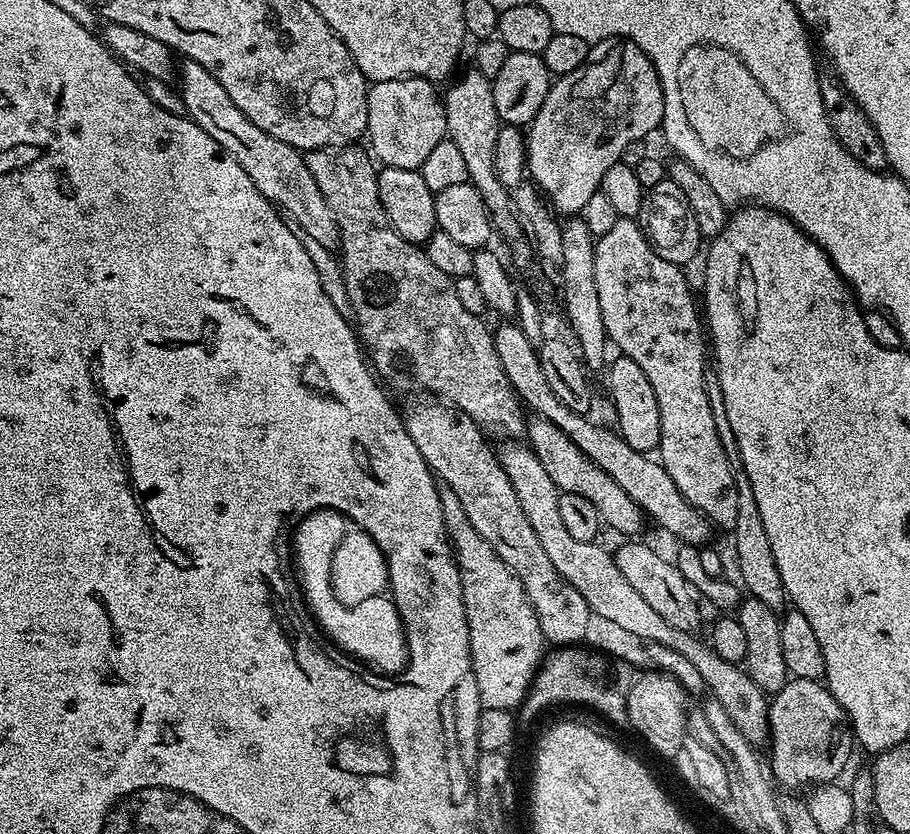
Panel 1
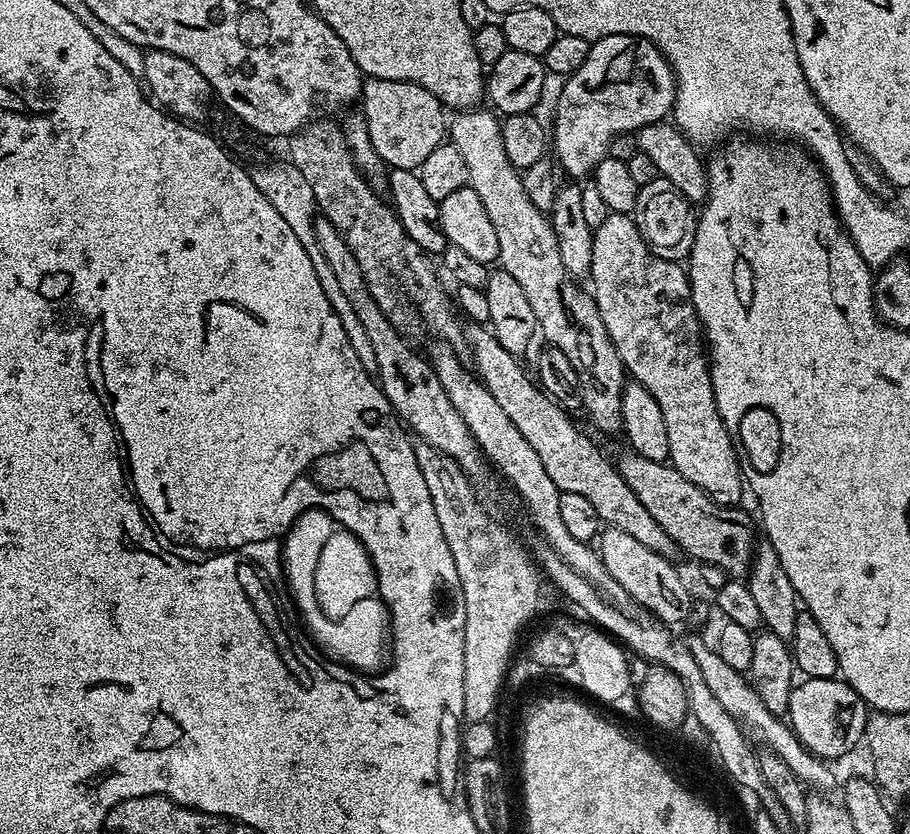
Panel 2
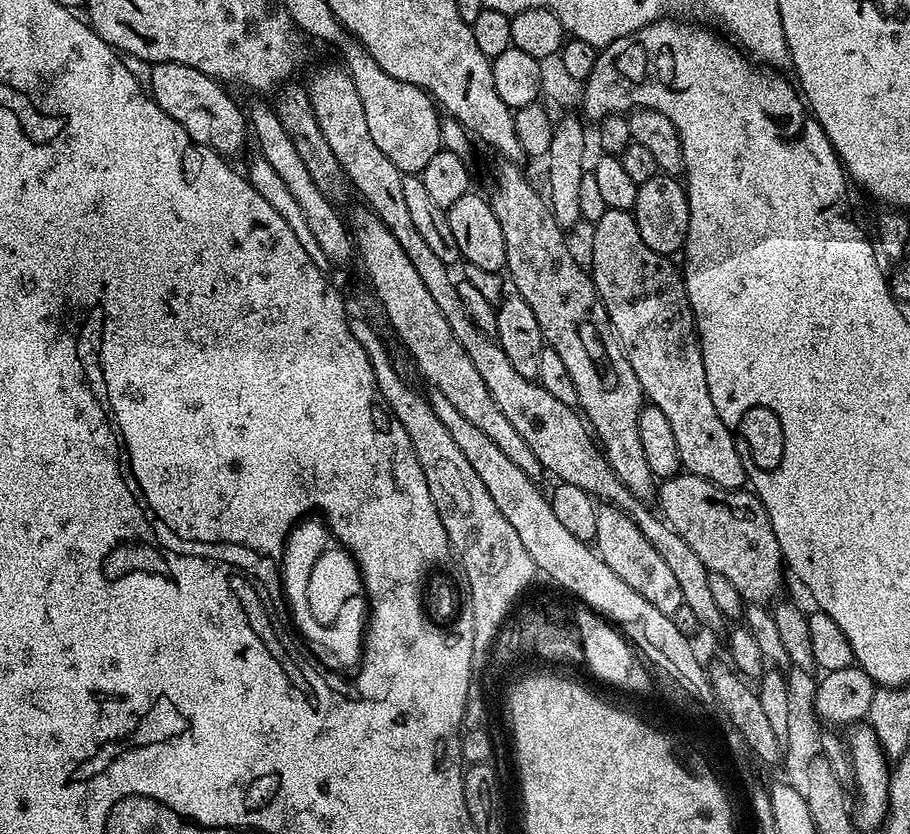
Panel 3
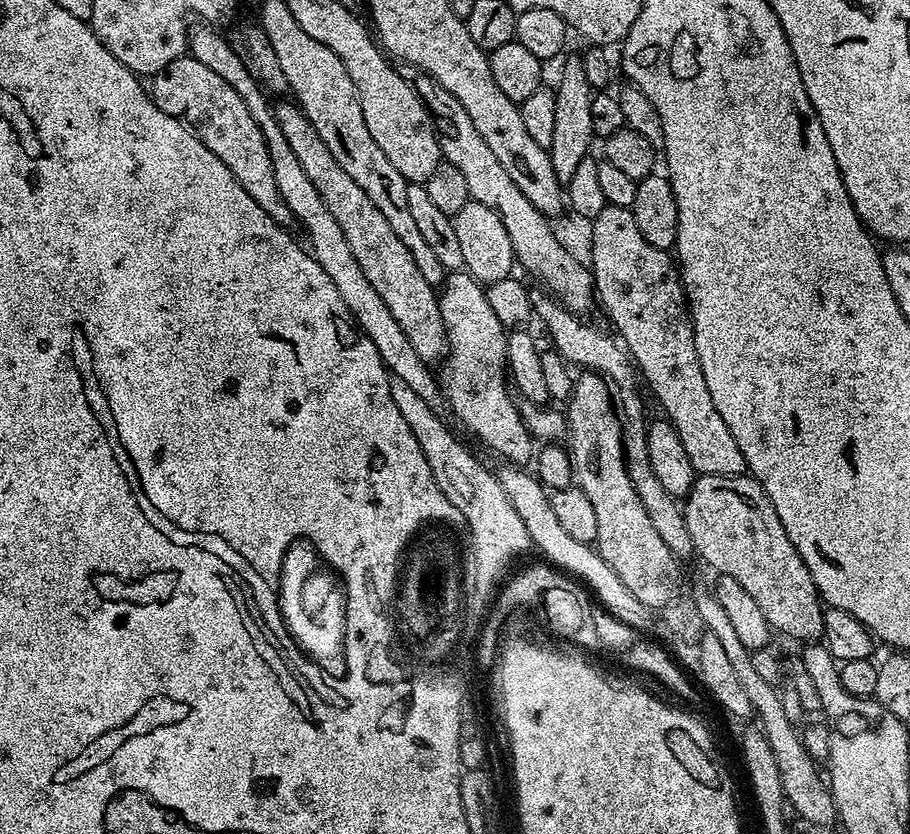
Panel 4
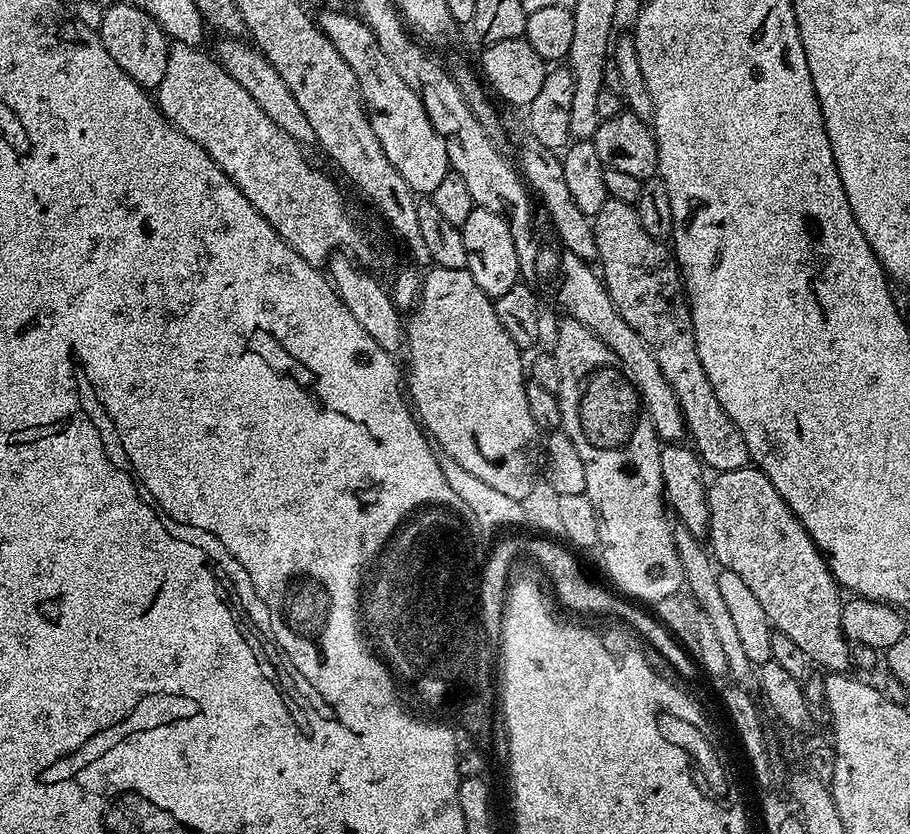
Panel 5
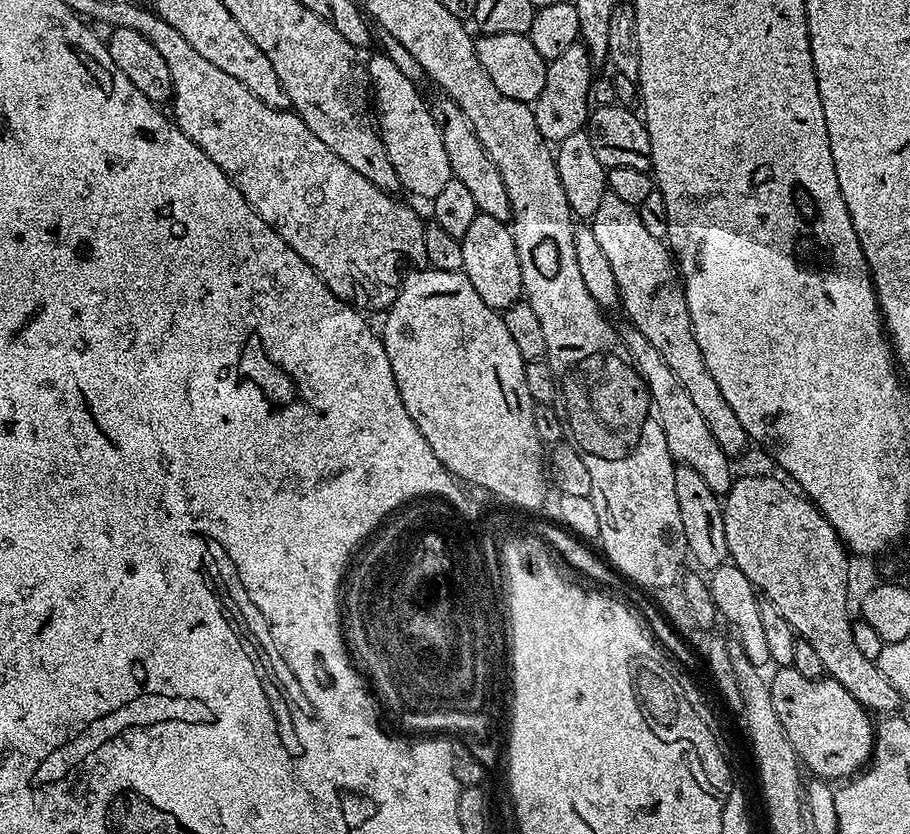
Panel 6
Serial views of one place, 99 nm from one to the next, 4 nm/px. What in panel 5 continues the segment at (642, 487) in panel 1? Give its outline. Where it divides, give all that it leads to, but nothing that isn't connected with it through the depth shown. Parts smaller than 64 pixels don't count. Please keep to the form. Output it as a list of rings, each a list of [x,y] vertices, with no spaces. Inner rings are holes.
[[[749,466],[729,472],[717,472],[711,477],[708,484],[706,544],[715,563],[723,571],[738,574],[738,578],[746,582],[746,587],[756,595],[762,610],[766,610],[766,618],[773,629],[792,639],[798,645],[798,650],[802,650],[802,654],[806,654],[815,667],[817,664],[818,667],[825,668],[820,670],[828,674],[848,672],[853,667],[850,641],[842,630],[842,589],[802,522],[798,522],[790,506],[786,506],[782,494],[774,490],[774,482],[770,482],[770,478],[766,478],[766,474],[759,468]]]

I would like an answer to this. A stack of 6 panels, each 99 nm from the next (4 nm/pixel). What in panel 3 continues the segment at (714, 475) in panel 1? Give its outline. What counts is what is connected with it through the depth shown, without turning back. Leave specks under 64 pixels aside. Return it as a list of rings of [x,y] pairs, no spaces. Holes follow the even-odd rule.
[[[608,208],[602,218],[594,221],[593,228],[596,229],[592,232],[592,285],[606,306],[606,314],[620,339],[626,362],[630,362],[634,374],[638,374],[638,382],[647,403],[658,406],[674,429],[683,471],[706,478],[723,488],[743,489],[748,475],[742,466],[732,432],[726,422],[718,418],[718,410],[714,410],[714,398],[710,398],[710,386],[706,386],[706,366],[702,366],[700,337],[696,334],[696,319],[692,317],[692,308],[688,305],[681,269],[677,265],[675,268],[669,257],[650,250],[650,246],[642,242],[642,234],[638,234],[636,217],[632,212]]]

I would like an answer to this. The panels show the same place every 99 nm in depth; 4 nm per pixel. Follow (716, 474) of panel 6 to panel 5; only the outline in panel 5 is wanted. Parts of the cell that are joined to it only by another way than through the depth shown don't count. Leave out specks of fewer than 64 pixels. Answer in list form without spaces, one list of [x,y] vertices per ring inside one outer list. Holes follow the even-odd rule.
[[[561,251],[556,260],[556,268],[560,277],[556,280],[556,300],[565,308],[567,315],[573,320],[582,322],[590,329],[614,354],[618,354],[618,362],[627,374],[636,391],[640,393],[643,411],[650,418],[656,435],[664,442],[680,442],[685,439],[686,427],[684,414],[670,382],[666,382],[666,374],[662,374],[662,366],[658,366],[658,358],[654,358],[652,347],[622,318],[622,314],[614,306],[610,294],[597,269],[591,263],[578,258],[573,252]]]

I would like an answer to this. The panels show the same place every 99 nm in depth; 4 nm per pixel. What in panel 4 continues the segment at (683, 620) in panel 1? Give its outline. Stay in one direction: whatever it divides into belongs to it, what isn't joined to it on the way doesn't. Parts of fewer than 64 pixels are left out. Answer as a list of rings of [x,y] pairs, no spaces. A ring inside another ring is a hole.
[[[584,370],[581,373],[581,376],[579,373],[575,377],[572,392],[566,401],[566,448],[571,455],[575,483],[594,506],[594,515],[598,522],[598,538],[594,547],[614,570],[614,574],[618,574],[618,578],[626,582],[626,590],[630,590],[630,594],[634,594],[638,602],[642,602],[647,608],[659,610],[681,591],[682,564],[668,549],[666,542],[662,542],[658,530],[654,530],[650,517],[634,490],[634,482],[630,482],[630,474],[624,461],[624,429],[617,405],[614,403],[613,389],[608,381],[596,372]]]

